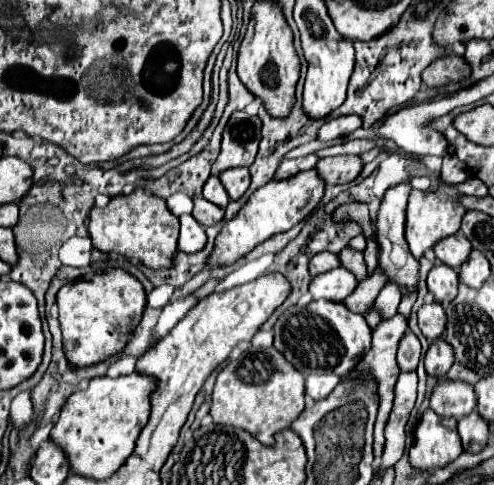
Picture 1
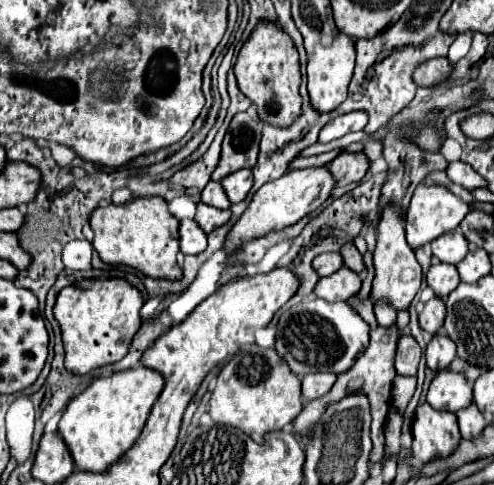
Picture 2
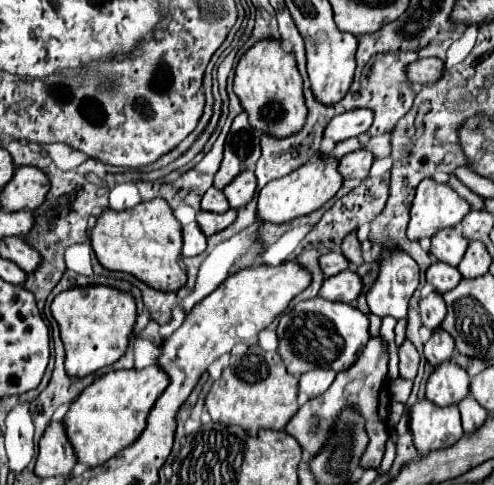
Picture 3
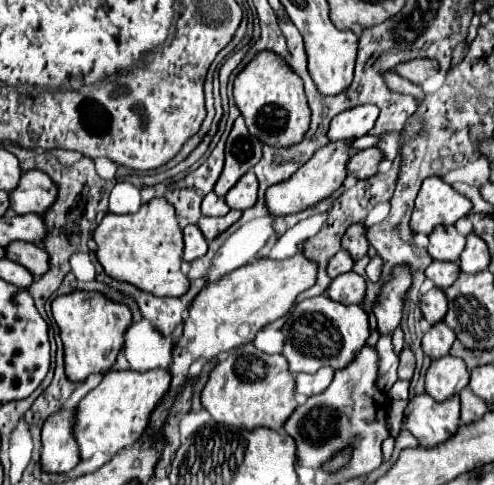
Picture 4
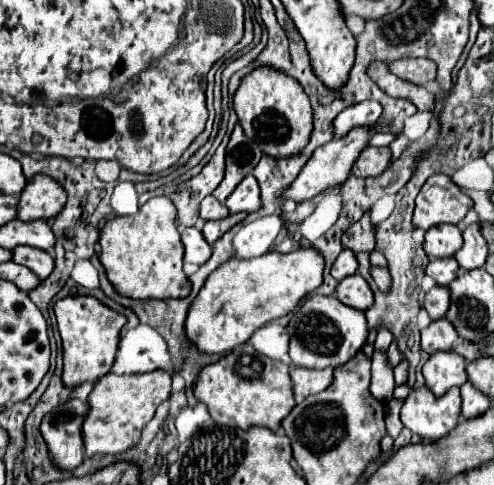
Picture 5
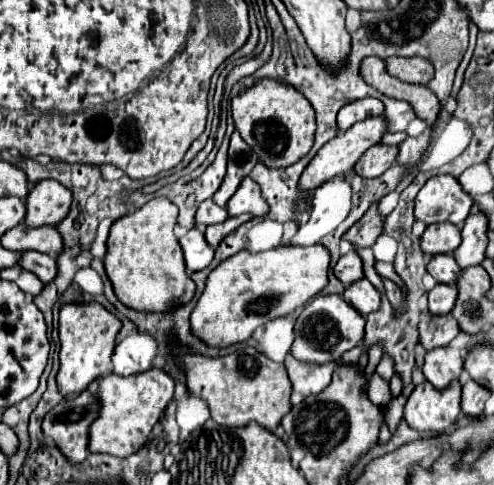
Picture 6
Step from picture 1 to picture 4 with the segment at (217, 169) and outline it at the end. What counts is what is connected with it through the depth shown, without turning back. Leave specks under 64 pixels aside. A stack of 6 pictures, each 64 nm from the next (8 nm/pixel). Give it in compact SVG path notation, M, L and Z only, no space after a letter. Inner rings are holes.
M238 116L232 132L226 140L226 162L224 162L224 170L220 174L220 180L214 186L214 192L218 196L226 196L226 192L250 170L258 164L258 160L262 158L262 144L260 140L256 140L246 124L244 118Z

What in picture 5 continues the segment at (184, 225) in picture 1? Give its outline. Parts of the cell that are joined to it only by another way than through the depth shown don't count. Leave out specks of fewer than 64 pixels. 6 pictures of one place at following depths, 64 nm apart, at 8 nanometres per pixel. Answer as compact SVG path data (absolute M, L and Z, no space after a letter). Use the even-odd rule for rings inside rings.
M186 228L182 232L182 244L184 244L184 262L190 262L190 264L204 264L210 254L212 254L212 246L204 240L202 232L198 228Z

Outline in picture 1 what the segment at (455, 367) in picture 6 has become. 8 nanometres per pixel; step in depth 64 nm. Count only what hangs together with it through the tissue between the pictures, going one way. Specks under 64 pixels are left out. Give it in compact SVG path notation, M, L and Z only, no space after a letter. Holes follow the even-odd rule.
M438 380L430 396L430 406L440 416L464 418L476 410L476 394L470 384Z

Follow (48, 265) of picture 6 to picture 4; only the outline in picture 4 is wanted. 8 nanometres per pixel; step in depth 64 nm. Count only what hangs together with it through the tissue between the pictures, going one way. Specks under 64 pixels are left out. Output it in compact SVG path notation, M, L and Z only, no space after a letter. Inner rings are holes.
M16 240L14 244L8 244L8 248L4 248L4 250L6 250L8 260L14 260L14 262L22 264L24 268L28 268L28 272L32 272L34 278L42 276L48 270L48 254L44 248L40 248L36 244Z

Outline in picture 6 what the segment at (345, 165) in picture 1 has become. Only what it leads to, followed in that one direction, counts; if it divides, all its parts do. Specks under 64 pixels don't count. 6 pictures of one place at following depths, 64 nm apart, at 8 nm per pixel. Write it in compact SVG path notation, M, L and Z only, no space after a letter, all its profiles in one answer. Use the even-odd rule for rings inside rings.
M376 144L362 154L362 158L354 166L354 172L360 174L362 178L376 178L382 176L394 162L396 162L396 146Z

